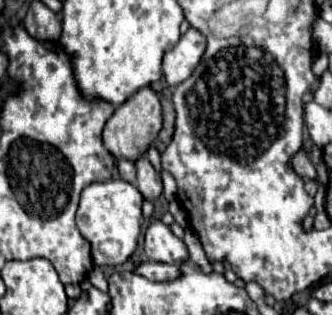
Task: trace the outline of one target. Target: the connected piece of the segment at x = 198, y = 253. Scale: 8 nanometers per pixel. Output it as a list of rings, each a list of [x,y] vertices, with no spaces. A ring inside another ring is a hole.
[[[190,228],[185,230],[183,241],[189,252],[189,259],[199,265],[204,273],[212,271],[212,264],[208,261],[198,235]]]

